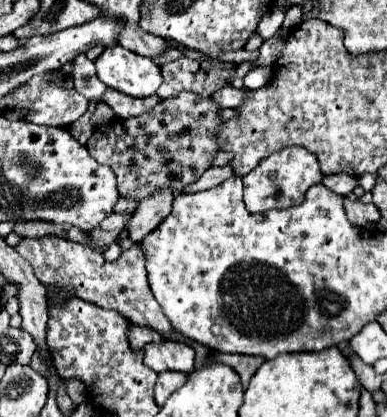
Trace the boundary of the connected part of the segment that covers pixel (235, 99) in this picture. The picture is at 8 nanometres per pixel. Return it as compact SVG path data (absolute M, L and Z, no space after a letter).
M227 85L227 87L223 87L221 91L213 93L211 97L213 97L213 101L217 101L221 107L233 107L233 109L237 109L237 107L241 107L241 103L245 101L245 95L247 95L247 89L245 89L245 87L243 87L243 89L235 89L233 85Z

